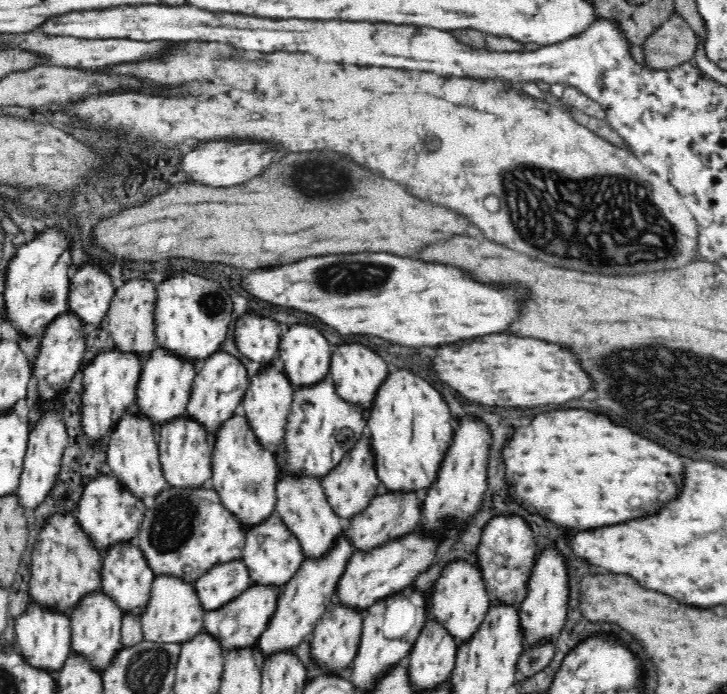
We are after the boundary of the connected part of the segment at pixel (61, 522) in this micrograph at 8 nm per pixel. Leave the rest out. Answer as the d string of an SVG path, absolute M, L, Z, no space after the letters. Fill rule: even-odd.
M56 515L46 530L39 532L31 553L29 596L44 612L69 616L83 598L100 591L100 572L103 556L92 549L84 533L77 528L75 517Z

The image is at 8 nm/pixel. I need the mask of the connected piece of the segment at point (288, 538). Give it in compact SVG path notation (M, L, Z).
M274 513L258 528L246 532L245 537L241 560L246 565L254 586L272 589L272 592L280 595L305 561L304 553L300 552L300 545L297 544L296 537L288 532L277 513Z

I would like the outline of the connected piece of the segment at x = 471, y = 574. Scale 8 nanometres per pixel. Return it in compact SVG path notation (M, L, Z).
M456 561L449 564L444 574L435 584L431 594L434 613L434 622L448 633L457 643L458 649L463 649L468 642L479 632L483 622L486 621L488 611L491 609L488 593L484 590L484 583L480 580L480 571L474 562Z

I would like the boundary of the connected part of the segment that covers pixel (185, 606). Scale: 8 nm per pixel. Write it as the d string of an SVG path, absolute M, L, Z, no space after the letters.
M155 577L151 600L141 618L144 642L160 646L186 646L202 631L204 609L191 583L172 577Z

